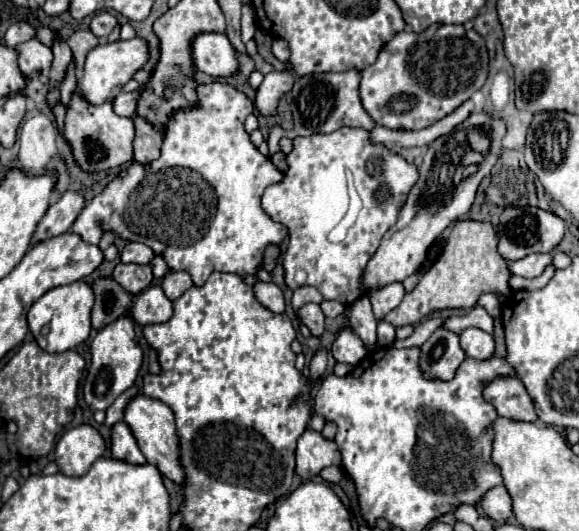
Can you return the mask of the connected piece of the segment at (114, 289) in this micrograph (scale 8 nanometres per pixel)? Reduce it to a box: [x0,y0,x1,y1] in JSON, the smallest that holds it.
[92,279,132,329]

